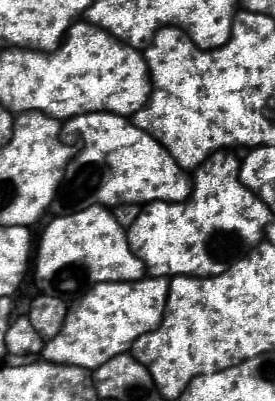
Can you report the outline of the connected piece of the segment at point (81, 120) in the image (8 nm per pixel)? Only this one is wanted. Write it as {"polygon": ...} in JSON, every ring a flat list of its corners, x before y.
{"polygon":[[88,112,68,118,62,126,60,140,74,142,78,138,84,140,84,148,66,166,56,198,50,204,54,216,74,214,92,204,112,208,116,204,144,204,150,200,178,202,192,192,190,174,176,164,164,146,148,132,132,126,124,116,112,112]]}

